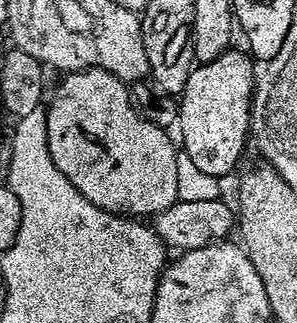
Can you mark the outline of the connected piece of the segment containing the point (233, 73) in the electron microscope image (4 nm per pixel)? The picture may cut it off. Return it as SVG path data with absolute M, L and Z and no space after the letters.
M228 50L209 64L192 68L189 82L185 82L185 90L178 101L177 131L183 135L182 151L193 158L204 174L220 178L226 178L238 166L253 128L251 99L257 84L251 79L255 76L256 65L246 51L235 51Z

